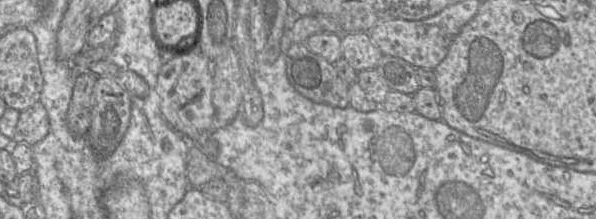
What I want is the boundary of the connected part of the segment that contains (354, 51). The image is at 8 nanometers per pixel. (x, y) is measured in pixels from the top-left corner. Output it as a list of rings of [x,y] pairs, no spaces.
[[[368,32],[344,33],[341,39],[342,57],[357,71],[375,69],[383,53],[373,43]]]

